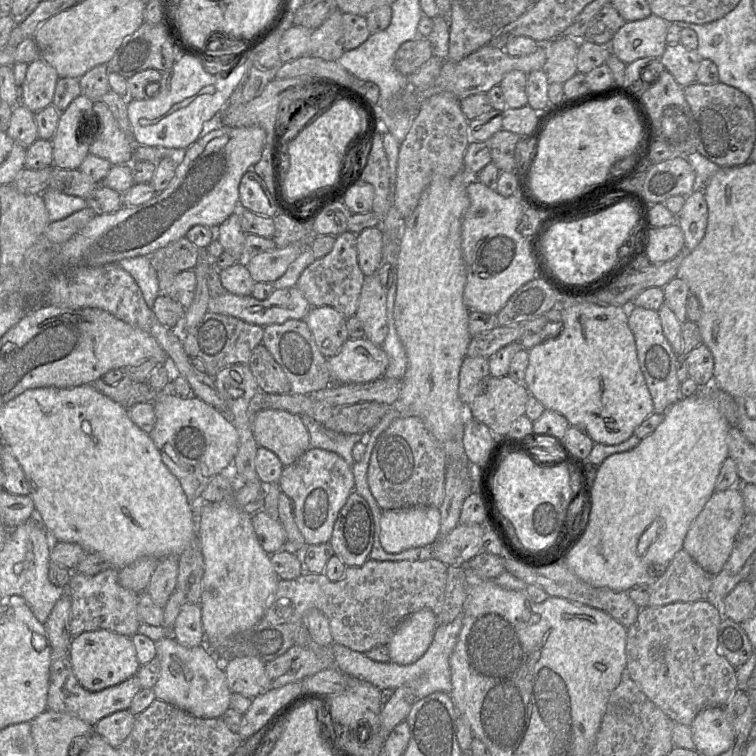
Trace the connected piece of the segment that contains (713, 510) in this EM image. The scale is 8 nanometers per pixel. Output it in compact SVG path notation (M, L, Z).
M739 485L715 491L690 525L684 538L683 549L710 575L718 574L732 552L745 515L746 508Z

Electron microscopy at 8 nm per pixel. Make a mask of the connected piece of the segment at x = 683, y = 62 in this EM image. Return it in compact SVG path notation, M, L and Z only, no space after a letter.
M681 43L667 45L660 60L681 87L696 82L696 72L702 60L697 50L690 50Z

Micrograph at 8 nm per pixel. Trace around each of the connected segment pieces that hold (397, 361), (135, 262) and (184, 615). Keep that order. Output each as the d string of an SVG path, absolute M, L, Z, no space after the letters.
M397 277L394 278L387 291L386 313L388 334L381 345L388 356L389 364L382 377L402 379L407 369L407 354L397 333L394 320L394 303L397 290Z
M149 256L124 258L118 261L118 264L135 279L146 304L152 309L160 291L157 270L151 263Z
M184 603L171 630L180 644L194 647L204 644L204 630L200 604Z

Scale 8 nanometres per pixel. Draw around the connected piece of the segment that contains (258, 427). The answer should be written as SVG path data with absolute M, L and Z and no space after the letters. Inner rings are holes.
M260 410L252 418L251 429L257 444L274 452L284 467L296 462L310 448L303 418L284 410Z

